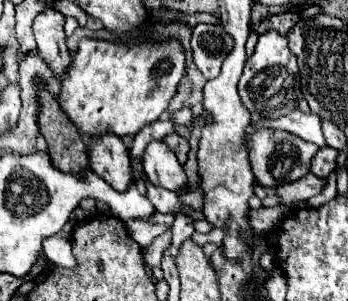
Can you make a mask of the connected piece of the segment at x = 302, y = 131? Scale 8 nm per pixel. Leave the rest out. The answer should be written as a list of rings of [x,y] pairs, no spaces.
[[[298,108],[292,110],[290,114],[276,118],[276,120],[268,120],[268,118],[260,118],[258,122],[250,122],[250,126],[246,128],[246,134],[252,136],[258,128],[272,128],[272,130],[286,130],[302,140],[314,142],[320,148],[326,146],[324,144],[324,136],[322,136],[322,128],[320,128],[320,118],[316,114],[304,114]]]

